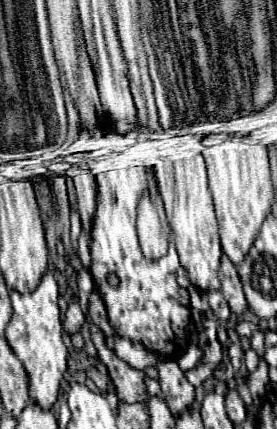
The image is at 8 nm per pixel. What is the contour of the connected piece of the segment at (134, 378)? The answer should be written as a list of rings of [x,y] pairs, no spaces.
[[[90,323],[90,329],[92,329],[92,339],[94,339],[94,345],[98,349],[98,357],[102,363],[106,363],[108,367],[108,373],[112,377],[112,383],[116,387],[116,395],[120,397],[120,401],[124,403],[148,403],[148,393],[146,393],[146,373],[144,371],[138,371],[138,369],[132,369],[126,361],[118,359],[114,355],[114,351],[110,351],[104,343],[104,333],[94,327]]]

